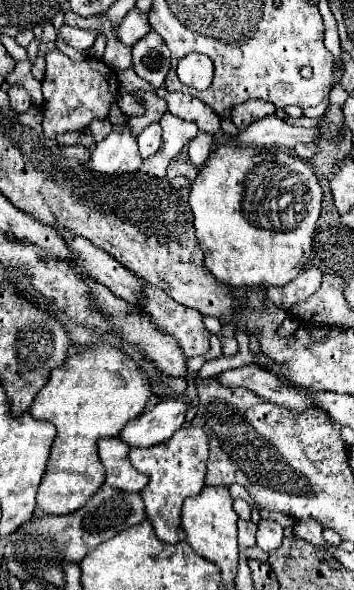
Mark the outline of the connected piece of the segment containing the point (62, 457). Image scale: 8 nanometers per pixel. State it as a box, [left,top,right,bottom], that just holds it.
[30,342,152,516]

